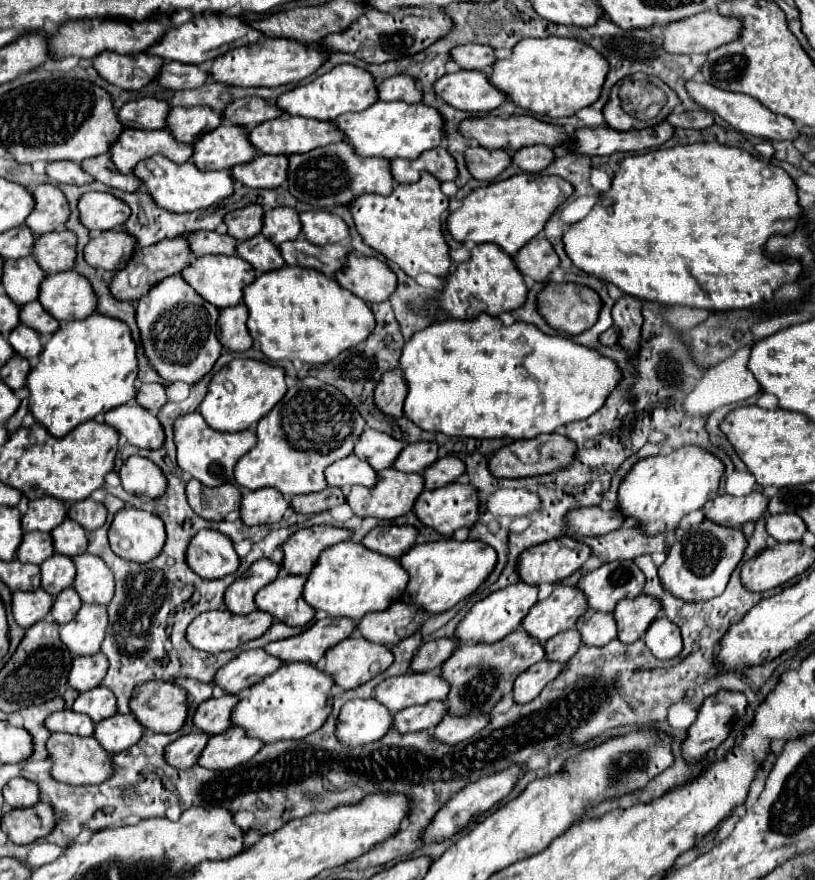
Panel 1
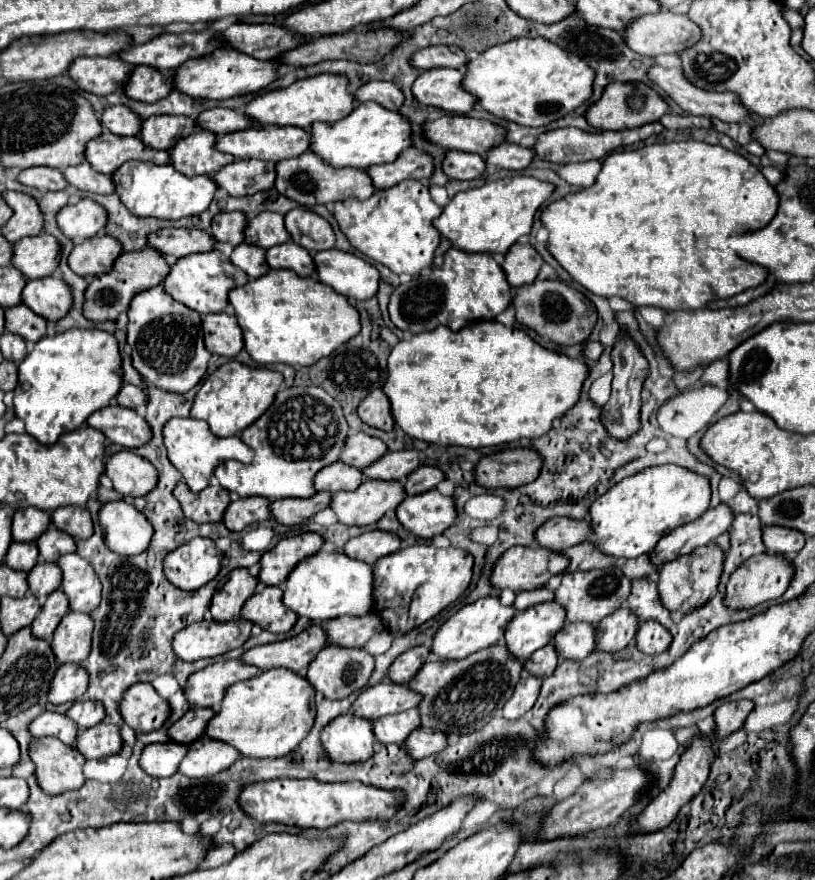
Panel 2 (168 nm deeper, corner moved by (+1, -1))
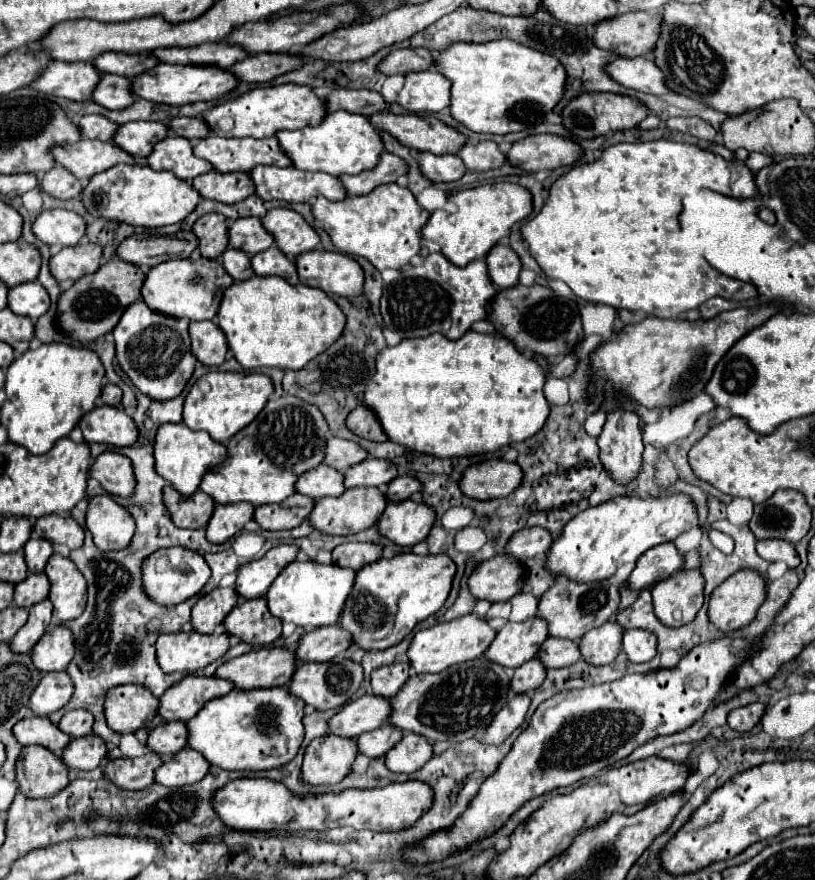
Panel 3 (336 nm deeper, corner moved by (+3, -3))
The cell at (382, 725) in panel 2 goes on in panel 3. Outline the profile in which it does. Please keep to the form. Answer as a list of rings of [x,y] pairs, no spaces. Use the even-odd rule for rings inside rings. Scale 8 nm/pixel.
[[[382,724],[374,732],[366,732],[364,736],[358,736],[356,740],[358,754],[364,754],[370,760],[382,758],[400,738],[402,738],[402,732],[398,728],[392,728],[390,724]]]

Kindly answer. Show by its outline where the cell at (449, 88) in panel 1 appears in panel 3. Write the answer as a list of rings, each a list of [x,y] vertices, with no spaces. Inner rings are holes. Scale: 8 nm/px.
[[[436,70],[408,72],[396,104],[408,112],[440,112],[450,104],[450,82]]]

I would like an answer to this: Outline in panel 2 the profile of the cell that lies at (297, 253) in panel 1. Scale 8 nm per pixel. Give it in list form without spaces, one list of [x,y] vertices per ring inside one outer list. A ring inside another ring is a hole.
[[[286,242],[266,250],[266,260],[270,268],[288,268],[302,278],[316,278],[316,266],[310,252],[294,242]]]

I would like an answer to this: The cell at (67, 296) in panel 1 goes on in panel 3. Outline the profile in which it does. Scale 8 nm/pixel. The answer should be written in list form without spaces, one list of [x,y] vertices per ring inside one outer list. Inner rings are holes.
[[[24,282],[8,290],[8,308],[36,320],[50,308],[50,298],[40,282]]]

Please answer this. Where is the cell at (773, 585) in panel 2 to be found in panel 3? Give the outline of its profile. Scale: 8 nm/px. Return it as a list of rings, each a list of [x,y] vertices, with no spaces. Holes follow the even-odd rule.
[[[740,570],[724,580],[710,596],[708,620],[730,634],[750,624],[766,596],[766,582],[752,570]]]

